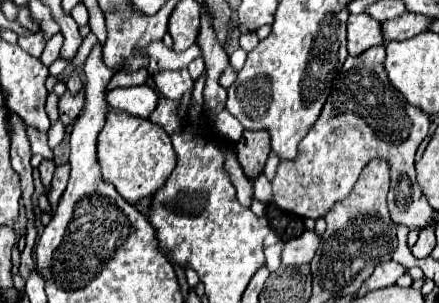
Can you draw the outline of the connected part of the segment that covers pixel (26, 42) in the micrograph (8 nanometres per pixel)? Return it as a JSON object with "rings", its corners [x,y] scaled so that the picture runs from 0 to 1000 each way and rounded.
{"rings":[[[84,102],[84,109],[66,116],[66,122],[43,122],[43,135],[39,135],[39,149],[48,149],[52,168],[62,168],[62,175],[71,175],[71,182],[84,182],[84,188],[98,175],[103,142],[107,142],[107,135],[103,135],[98,102]]]}

